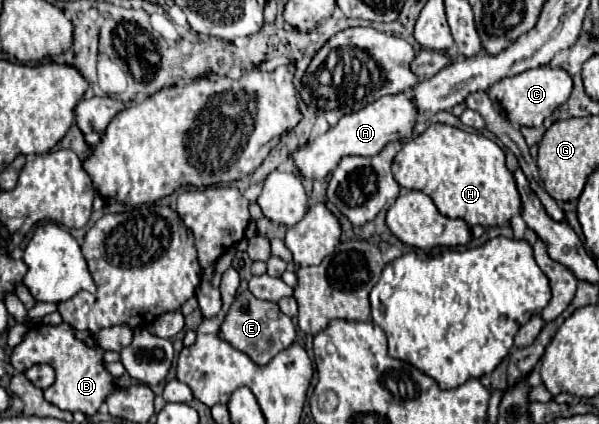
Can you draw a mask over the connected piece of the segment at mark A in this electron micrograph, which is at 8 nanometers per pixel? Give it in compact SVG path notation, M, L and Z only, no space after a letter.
M396 93L396 95L384 95L376 99L374 103L366 105L364 109L344 115L336 127L328 129L324 135L316 137L310 149L298 149L292 153L292 159L300 173L308 179L324 179L336 163L346 155L362 155L372 157L382 151L382 147L390 141L408 141L412 137L412 129L416 123L418 109L414 105L414 99L408 93Z

